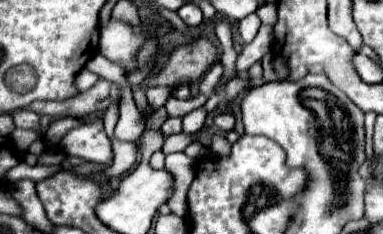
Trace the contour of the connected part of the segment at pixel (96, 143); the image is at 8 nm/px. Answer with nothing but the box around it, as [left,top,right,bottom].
[63,119,113,163]

